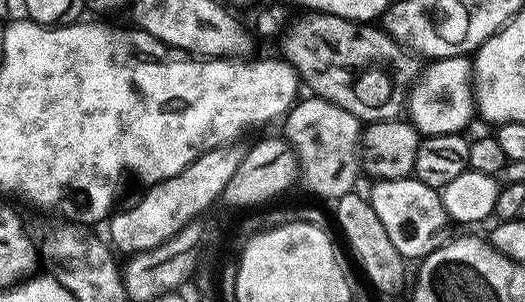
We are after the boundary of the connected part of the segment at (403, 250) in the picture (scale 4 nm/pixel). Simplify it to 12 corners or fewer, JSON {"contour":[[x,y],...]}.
{"contour":[[378,179],[367,198],[413,262],[451,224],[438,189]]}

